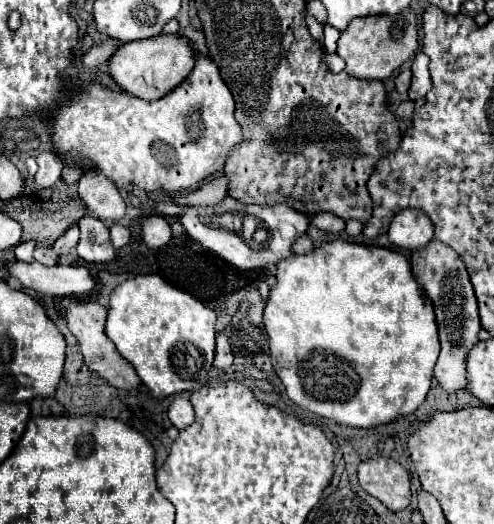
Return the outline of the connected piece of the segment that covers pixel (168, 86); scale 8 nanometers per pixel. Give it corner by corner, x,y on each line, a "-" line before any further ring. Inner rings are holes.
156,36
152,40
126,42
110,58
108,74
120,86
120,90
130,92
142,100
156,100
166,96
176,84
180,84
194,66
194,50
184,36

